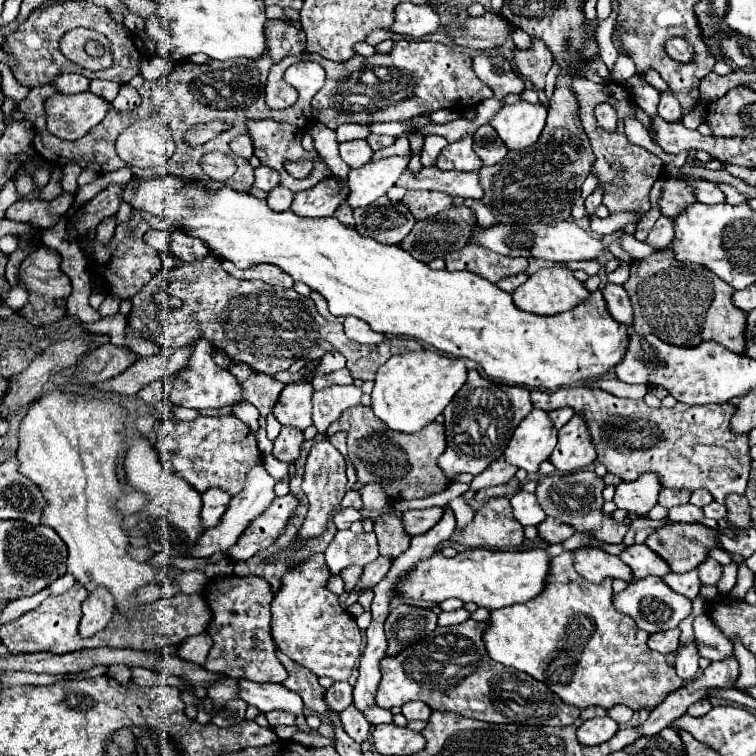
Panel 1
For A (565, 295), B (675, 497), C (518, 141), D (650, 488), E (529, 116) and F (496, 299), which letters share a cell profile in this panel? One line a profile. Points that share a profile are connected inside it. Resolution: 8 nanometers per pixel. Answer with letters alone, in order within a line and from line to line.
A
B
C E
D
F

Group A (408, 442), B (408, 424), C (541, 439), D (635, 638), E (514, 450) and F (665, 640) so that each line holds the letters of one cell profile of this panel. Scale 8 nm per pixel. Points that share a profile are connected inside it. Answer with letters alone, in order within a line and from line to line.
A
B
C E
D
F

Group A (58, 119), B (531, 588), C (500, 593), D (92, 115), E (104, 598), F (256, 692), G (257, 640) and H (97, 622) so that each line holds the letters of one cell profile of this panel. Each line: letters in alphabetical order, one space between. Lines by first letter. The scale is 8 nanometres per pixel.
A D
B C
E H
F
G

